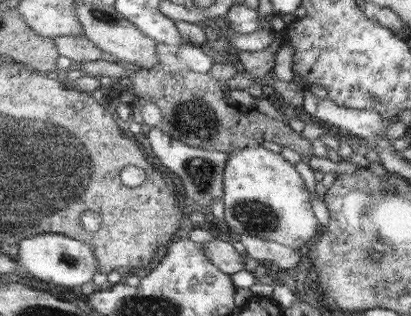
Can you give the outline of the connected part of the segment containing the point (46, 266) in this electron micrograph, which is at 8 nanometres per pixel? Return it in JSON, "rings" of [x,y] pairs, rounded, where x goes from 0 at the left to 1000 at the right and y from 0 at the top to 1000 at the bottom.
{"rings":[[[97,737],[46,766],[44,826],[75,877],[124,889],[156,908],[190,908],[229,883],[243,854],[236,801],[224,778],[146,737]]]}

